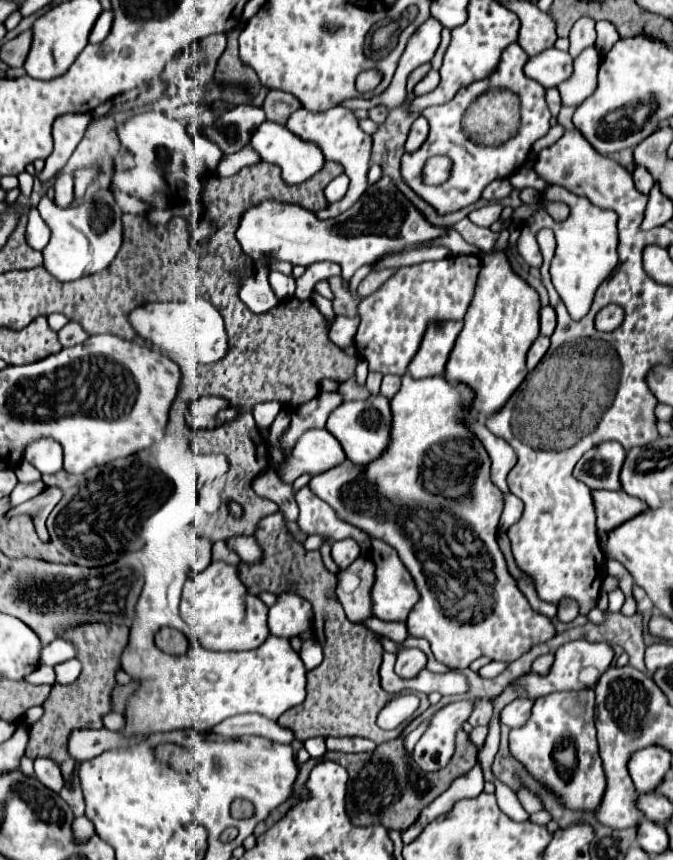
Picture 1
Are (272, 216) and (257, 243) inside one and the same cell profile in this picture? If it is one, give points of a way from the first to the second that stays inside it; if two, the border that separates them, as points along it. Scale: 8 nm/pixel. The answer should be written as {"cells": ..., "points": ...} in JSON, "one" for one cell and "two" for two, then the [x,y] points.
{"cells":"one","points":[[264,230]]}

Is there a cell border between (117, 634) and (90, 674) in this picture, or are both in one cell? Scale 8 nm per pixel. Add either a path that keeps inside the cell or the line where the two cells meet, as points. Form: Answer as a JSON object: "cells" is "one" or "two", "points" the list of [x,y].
{"cells":"one","points":[[98,656]]}

